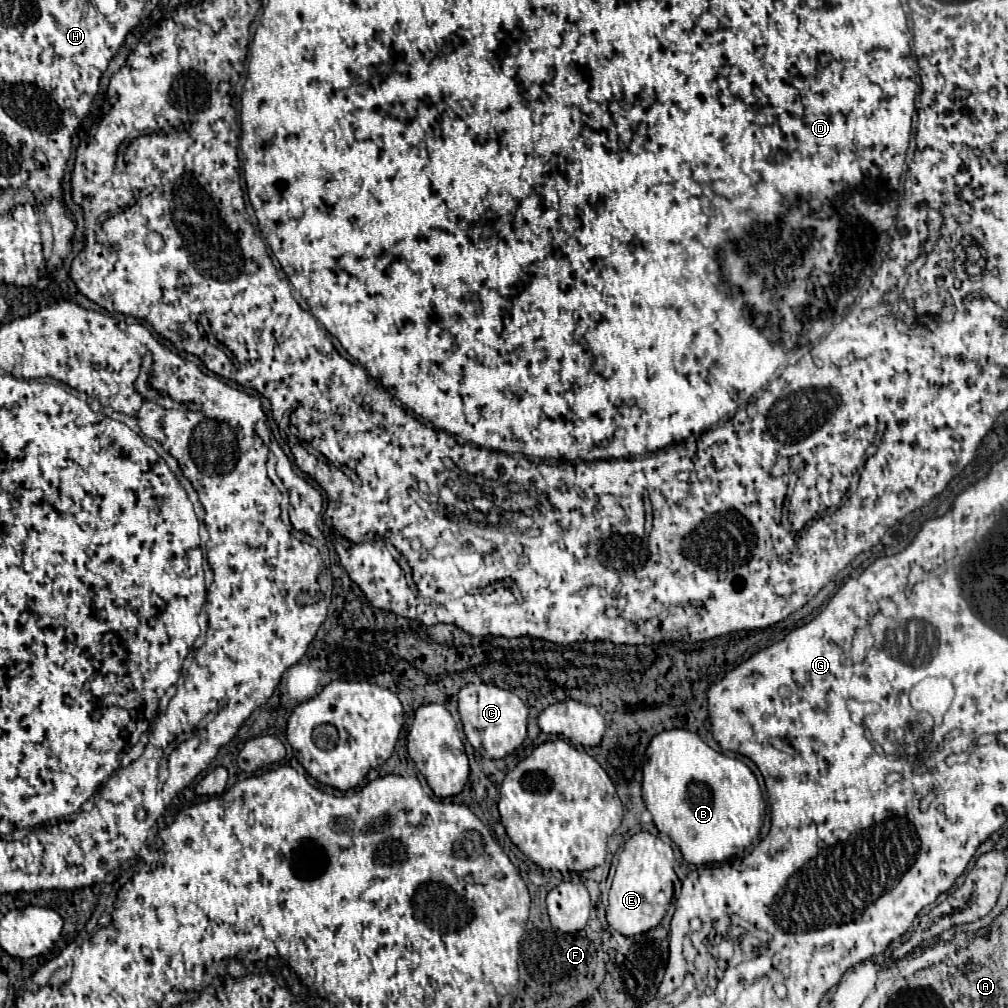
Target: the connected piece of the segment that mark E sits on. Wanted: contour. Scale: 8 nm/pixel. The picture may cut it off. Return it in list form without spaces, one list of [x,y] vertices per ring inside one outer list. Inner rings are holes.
[[[641,831],[625,843],[619,855],[607,905],[607,923],[615,931],[619,931],[625,937],[633,937],[661,923],[673,899],[673,879],[675,879],[673,863],[675,857],[671,845],[663,843],[659,837],[653,837],[651,833]]]

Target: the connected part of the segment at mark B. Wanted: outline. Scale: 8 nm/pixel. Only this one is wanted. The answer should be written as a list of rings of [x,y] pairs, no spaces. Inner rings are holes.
[[[671,729],[655,735],[647,747],[647,761],[643,765],[643,803],[653,815],[653,823],[661,835],[669,835],[681,849],[683,859],[693,865],[719,863],[727,857],[741,855],[763,825],[765,801],[761,797],[759,783],[751,769],[719,751],[713,751],[697,733],[687,729]]]

